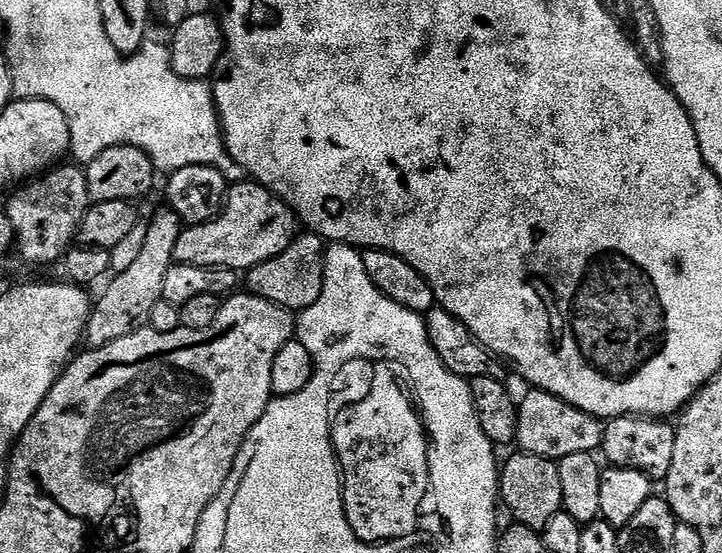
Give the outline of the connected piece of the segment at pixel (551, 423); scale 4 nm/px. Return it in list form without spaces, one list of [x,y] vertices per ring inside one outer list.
[[[528,390],[524,397],[519,397],[516,435],[519,451],[558,462],[566,458],[566,454],[595,453],[602,442],[603,433],[604,424],[597,417],[570,406],[554,394]]]

